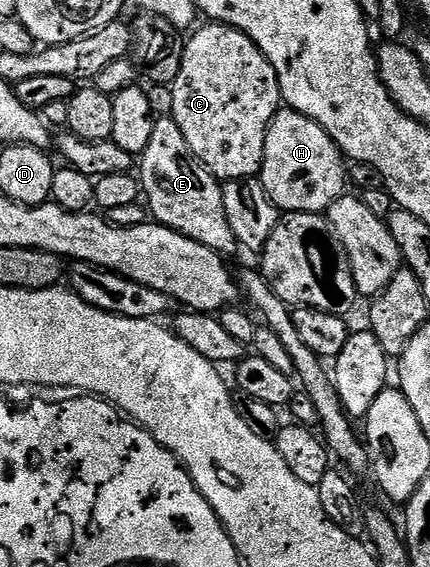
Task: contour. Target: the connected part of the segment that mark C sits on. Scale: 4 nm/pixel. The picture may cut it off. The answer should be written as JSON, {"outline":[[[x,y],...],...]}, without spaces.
{"outline":[[[217,23],[197,29],[189,34],[180,75],[170,86],[174,122],[184,131],[188,147],[219,182],[258,177],[268,127],[283,104],[276,71],[244,31]]]}

